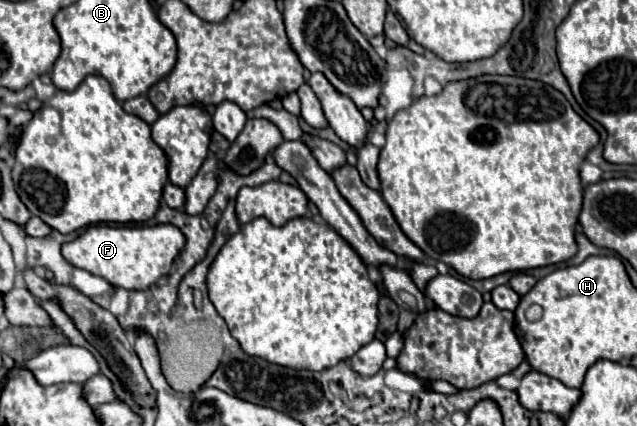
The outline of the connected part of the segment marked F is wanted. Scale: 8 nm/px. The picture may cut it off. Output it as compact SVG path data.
M90 226L76 240L62 244L62 256L76 268L104 278L116 288L146 290L166 276L174 258L184 246L184 236L176 226Z

